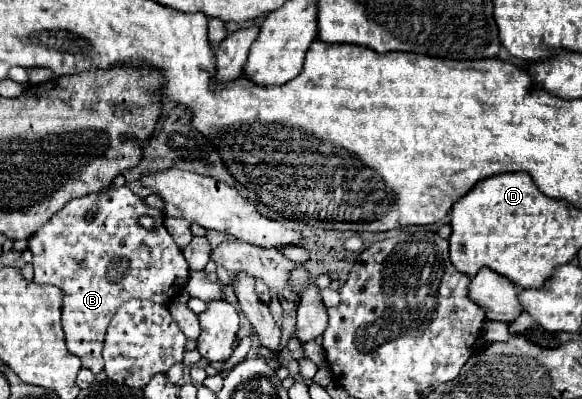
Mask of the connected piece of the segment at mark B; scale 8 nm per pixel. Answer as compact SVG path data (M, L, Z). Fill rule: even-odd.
M127 186L121 188L109 188L105 192L95 192L83 198L71 200L57 216L53 216L43 228L29 238L29 250L33 252L33 270L35 270L35 284L51 284L63 290L63 302L61 302L61 326L67 340L67 350L81 358L83 368L91 370L93 374L99 374L103 370L103 338L107 332L107 326L117 312L117 308L131 298L145 298L157 304L169 302L175 294L179 294L187 280L189 280L189 264L183 258L181 248L173 242L169 232L165 230L165 214L159 208L147 206L137 194L133 194ZM97 206L97 216L87 222L85 212ZM149 214L155 218L157 228L145 230L139 224L139 216Z

